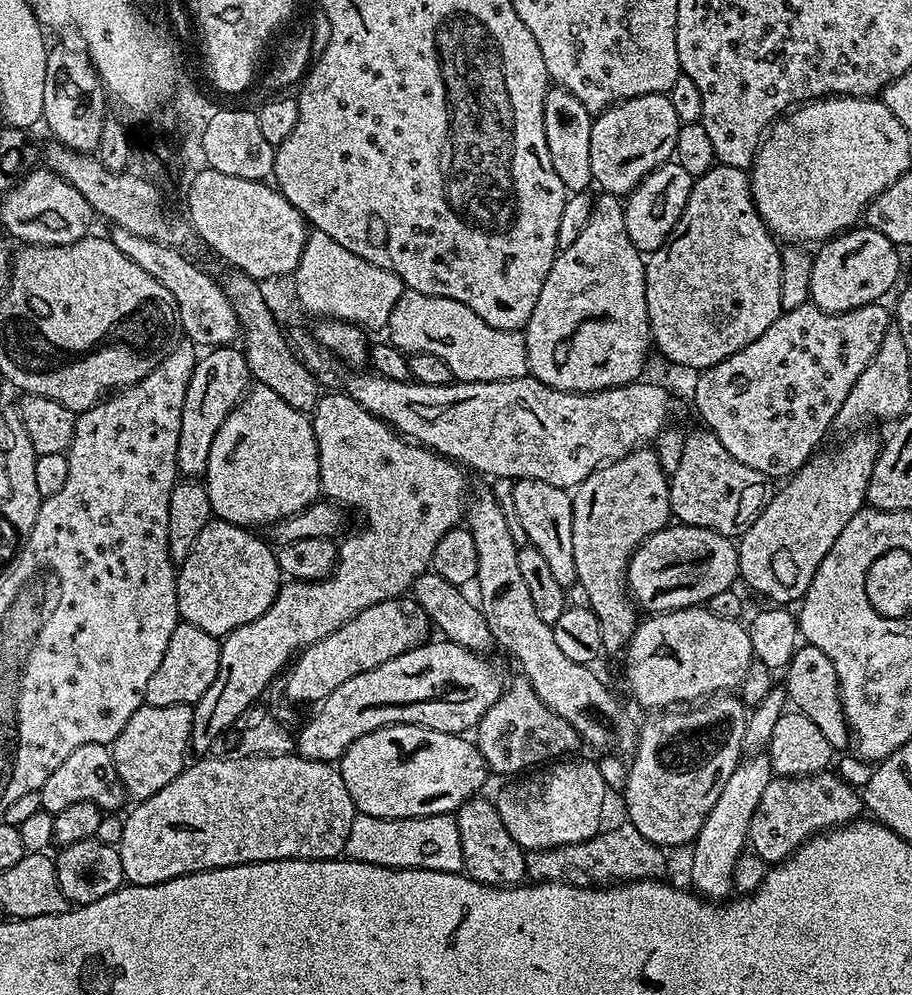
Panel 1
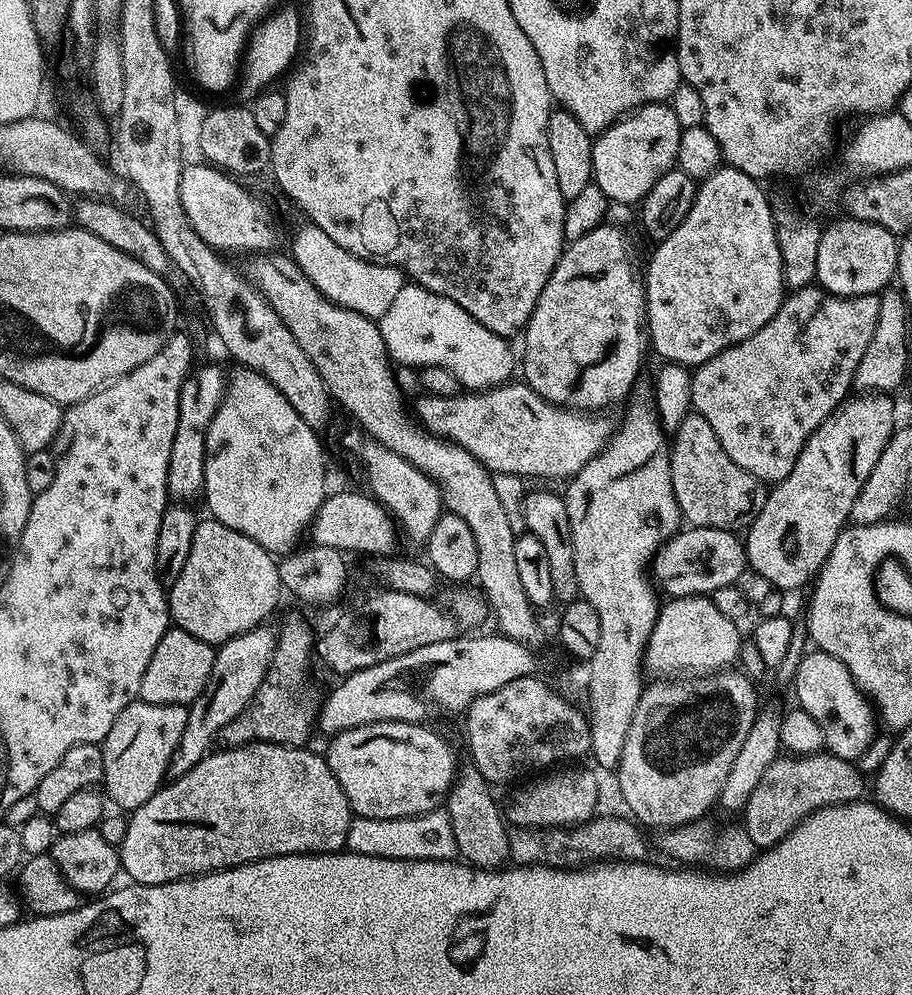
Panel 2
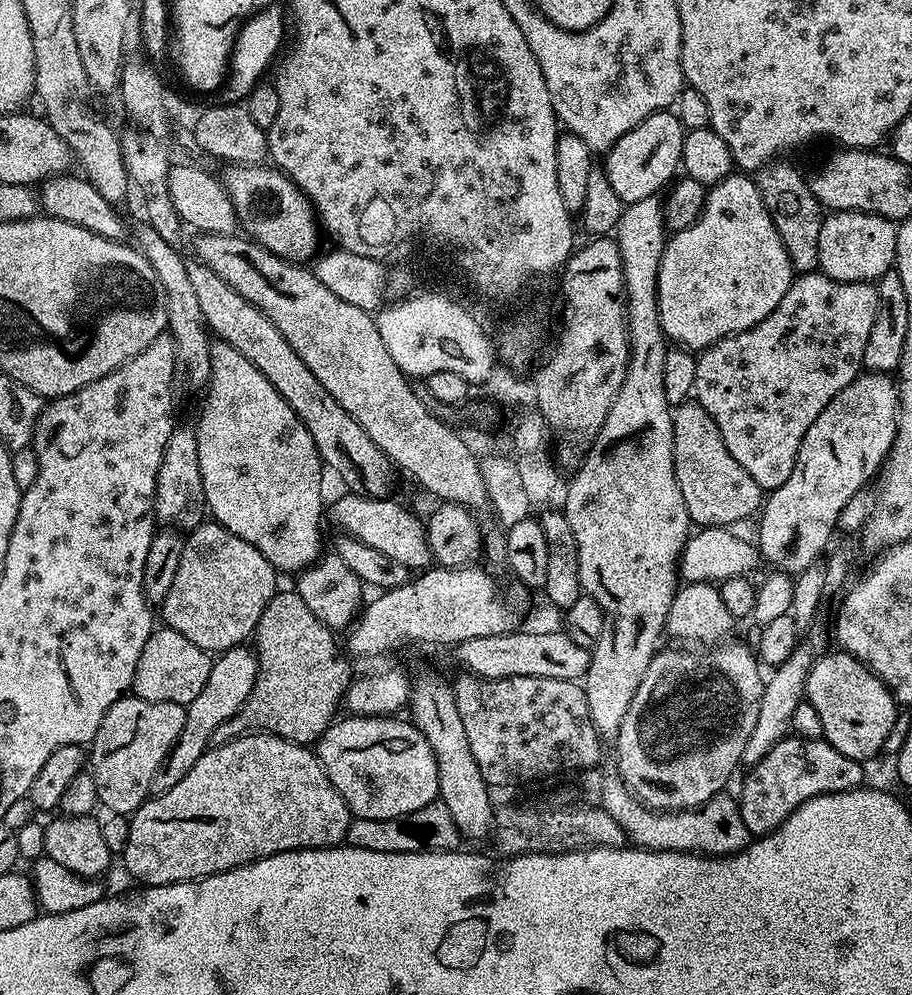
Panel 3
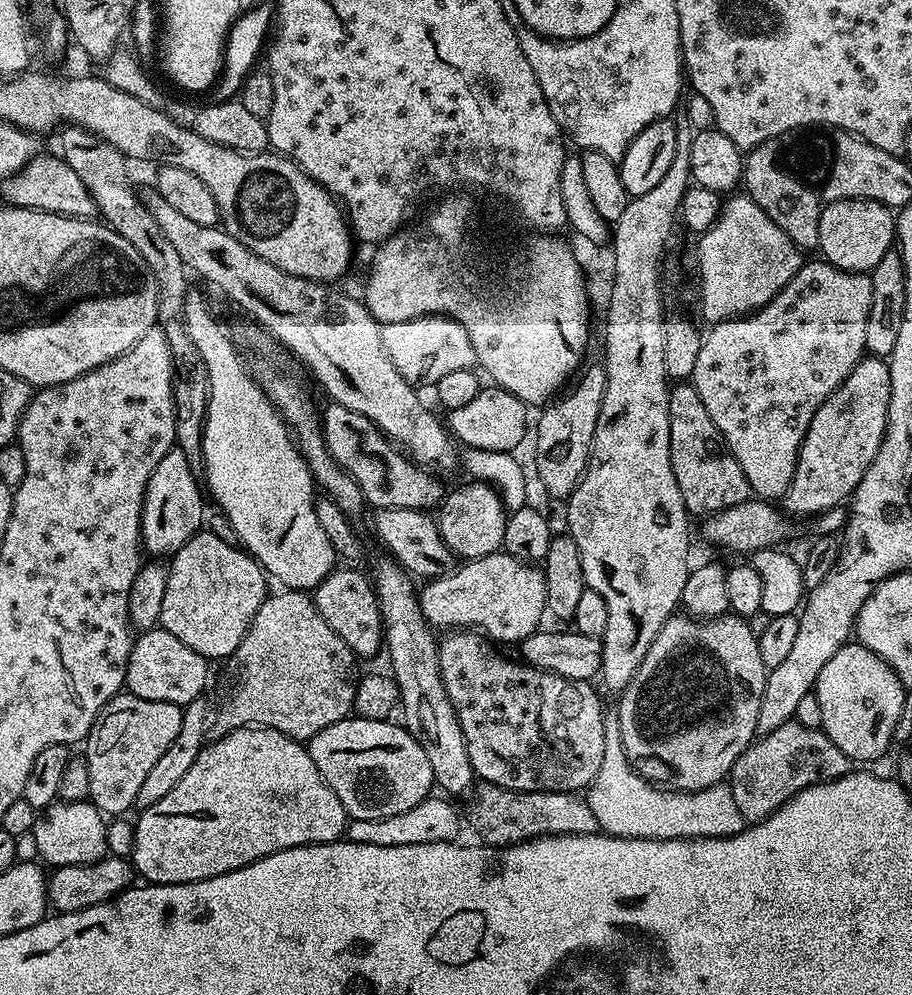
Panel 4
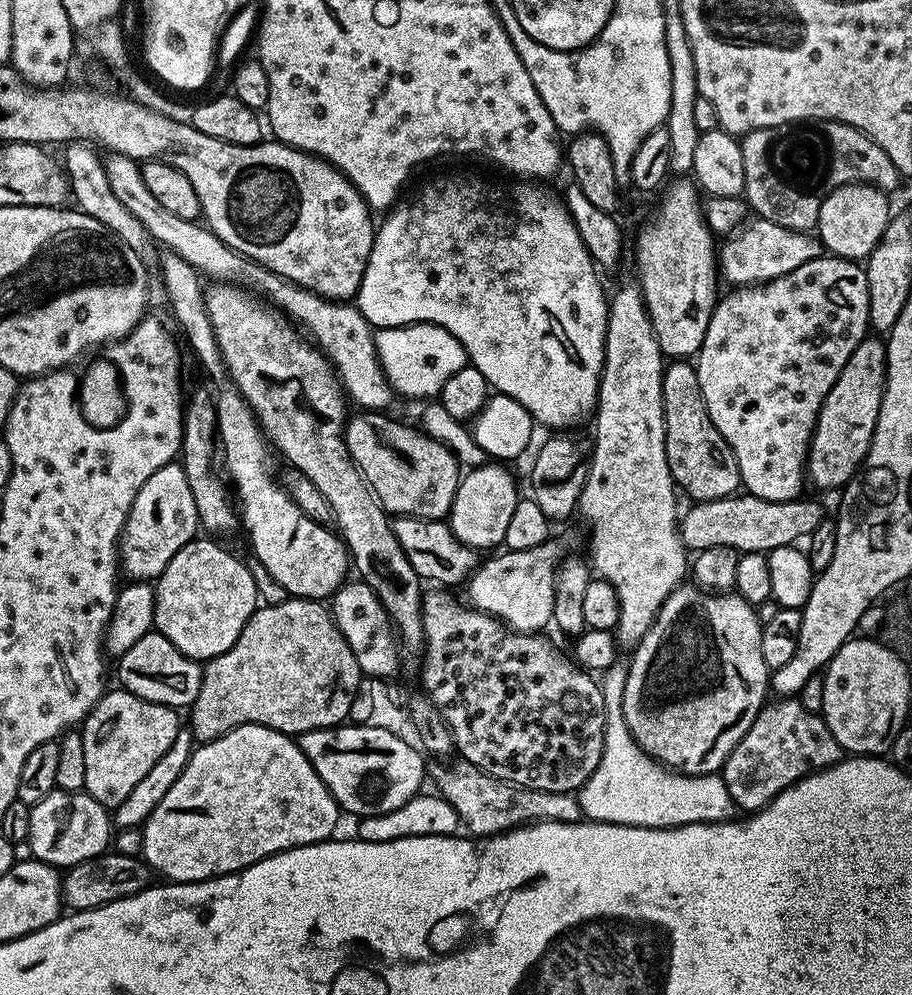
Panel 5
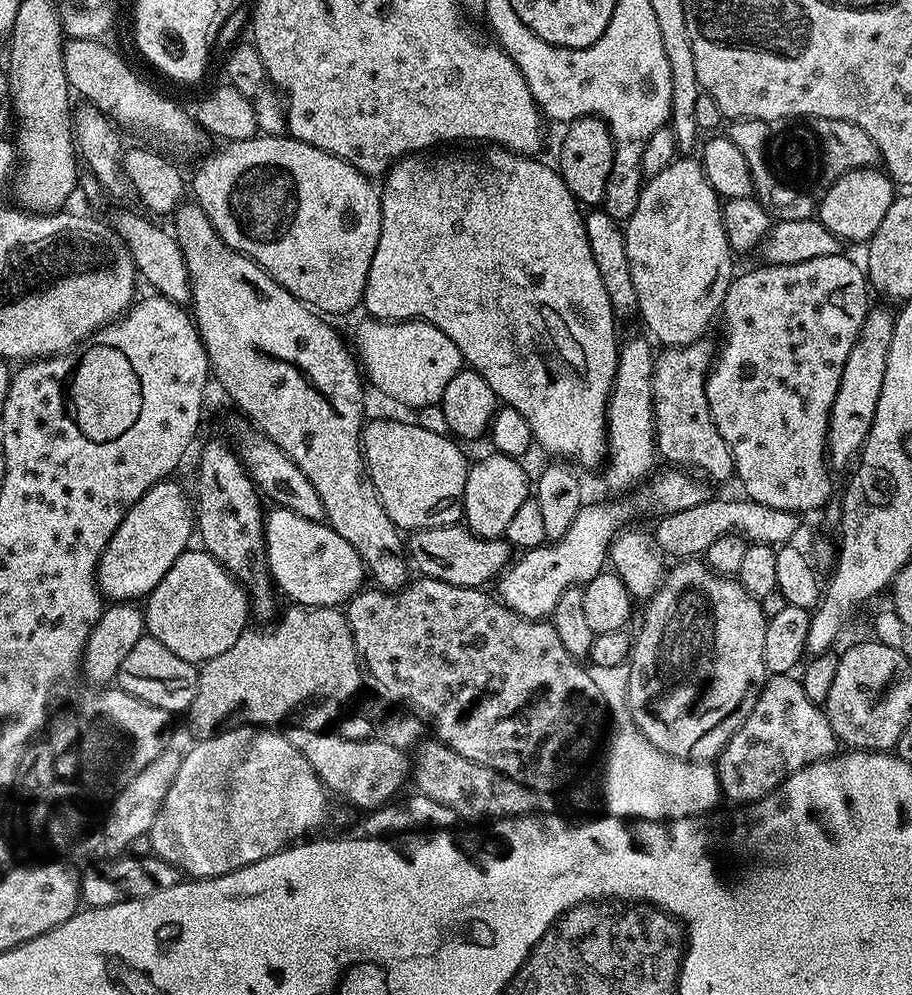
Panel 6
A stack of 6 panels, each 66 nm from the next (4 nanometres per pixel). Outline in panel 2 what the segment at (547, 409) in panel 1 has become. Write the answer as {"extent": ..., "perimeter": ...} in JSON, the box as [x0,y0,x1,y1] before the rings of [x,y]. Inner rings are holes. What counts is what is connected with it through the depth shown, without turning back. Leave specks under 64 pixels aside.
{"extent":[414,382,614,481],"perimeter":[[[505,382],[483,390],[461,390],[454,396],[425,394],[415,404],[414,416],[423,428],[470,450],[489,472],[501,472],[504,476],[541,476],[544,480],[561,481],[574,477],[602,451],[614,431],[611,418],[604,416],[608,414],[553,404],[523,382]]]}

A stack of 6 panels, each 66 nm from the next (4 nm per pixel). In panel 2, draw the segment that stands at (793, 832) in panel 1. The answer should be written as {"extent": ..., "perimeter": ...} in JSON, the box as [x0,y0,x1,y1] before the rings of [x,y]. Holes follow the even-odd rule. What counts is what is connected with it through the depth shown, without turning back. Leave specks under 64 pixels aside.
{"extent":[742,750,864,849],"perimeter":[[[821,750],[809,756],[794,756],[791,754],[781,754],[762,774],[762,782],[754,786],[754,794],[750,798],[744,809],[742,809],[742,827],[746,834],[750,834],[750,842],[756,844],[757,849],[774,848],[782,838],[786,838],[794,829],[810,814],[814,814],[823,808],[838,806],[839,804],[855,804],[863,801],[864,796],[864,776],[856,769],[857,765],[850,760],[843,760],[832,755],[827,750]]]}

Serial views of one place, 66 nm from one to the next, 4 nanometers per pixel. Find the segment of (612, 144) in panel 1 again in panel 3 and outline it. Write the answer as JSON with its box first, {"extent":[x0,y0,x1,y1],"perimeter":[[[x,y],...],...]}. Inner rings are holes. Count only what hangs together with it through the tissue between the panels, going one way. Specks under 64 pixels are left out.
{"extent":[602,110,685,206],"perimeter":[[[665,110],[650,114],[650,118],[638,122],[638,126],[634,126],[634,130],[622,134],[622,138],[618,138],[618,142],[614,142],[612,149],[603,157],[602,171],[606,174],[610,187],[614,189],[614,194],[618,194],[622,203],[627,206],[634,202],[642,202],[642,198],[650,198],[663,193],[677,179],[682,168],[680,159],[682,158],[685,131],[682,122],[676,117],[675,111]]]}

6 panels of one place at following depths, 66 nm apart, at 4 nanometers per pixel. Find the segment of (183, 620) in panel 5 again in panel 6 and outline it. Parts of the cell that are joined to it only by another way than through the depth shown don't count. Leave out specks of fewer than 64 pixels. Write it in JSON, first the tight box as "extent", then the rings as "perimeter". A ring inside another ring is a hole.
{"extent":[144,550,250,666],"perimeter":[[[185,550],[147,596],[144,627],[166,650],[174,650],[178,658],[199,666],[238,642],[250,624],[250,597],[244,585],[211,554],[192,551]]]}

